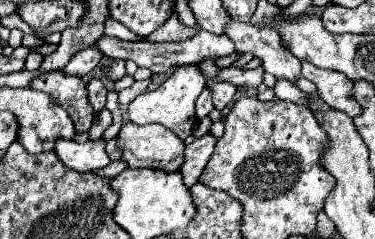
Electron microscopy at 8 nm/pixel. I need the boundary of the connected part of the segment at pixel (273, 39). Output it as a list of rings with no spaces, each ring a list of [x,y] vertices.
[[[230,21],[230,25],[226,25],[226,35],[234,41],[236,51],[254,53],[262,61],[266,73],[290,81],[300,75],[300,59],[282,47],[276,29],[258,29],[250,23]]]

